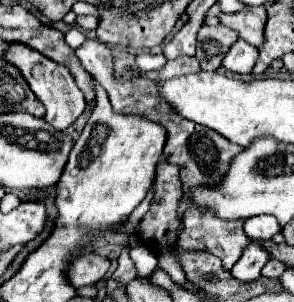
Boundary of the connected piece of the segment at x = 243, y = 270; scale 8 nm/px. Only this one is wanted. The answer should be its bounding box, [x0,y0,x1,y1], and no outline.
[231,242,271,282]

